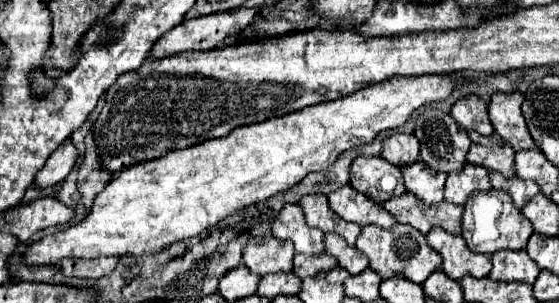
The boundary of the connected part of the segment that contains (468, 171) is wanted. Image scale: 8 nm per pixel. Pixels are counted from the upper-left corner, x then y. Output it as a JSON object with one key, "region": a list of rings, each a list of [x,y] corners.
{"region":[[[468,164],[462,172],[454,172],[454,176],[448,176],[446,180],[446,190],[444,190],[444,198],[452,204],[466,204],[466,200],[470,198],[470,194],[474,190],[490,190],[490,170],[482,168],[482,166],[472,166]]]}

